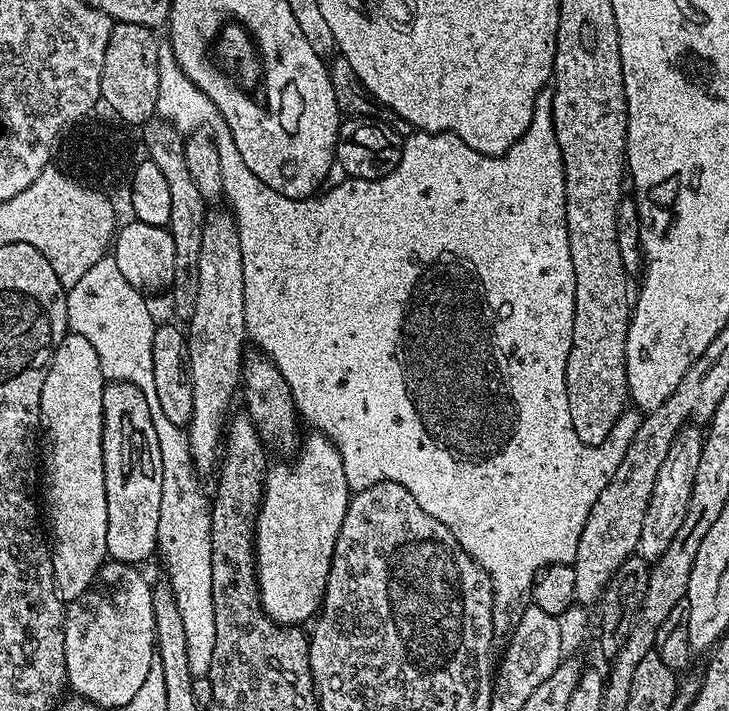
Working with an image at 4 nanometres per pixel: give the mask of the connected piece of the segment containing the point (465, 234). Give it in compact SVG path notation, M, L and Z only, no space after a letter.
M168 42L158 43L158 102L156 103L156 110L163 119L174 122L177 129L210 129L211 135L215 139L218 162L222 162L222 186L224 187L222 196L223 199L228 199L226 204L236 218L238 236L242 242L242 282L244 283L244 297L246 298L244 309L246 310L248 335L251 343L256 343L260 347L257 349L276 365L277 370L286 382L286 386L290 386L290 394L292 400L296 403L299 415L303 419L305 416L312 423L311 427L320 435L327 436L328 439L334 442L338 454L342 454L342 470L346 470L346 482L349 489L359 490L366 486L374 486L383 480L398 482L402 486L406 486L406 490L410 490L410 494L414 494L418 506L422 506L422 510L426 510L426 514L430 514L430 518L438 518L438 522L442 522L442 526L446 526L450 530L450 534L454 534L454 538L458 538L462 550L466 550L466 554L470 554L476 559L478 566L482 566L482 570L486 570L486 574L492 583L492 593L494 594L493 629L497 633L504 631L504 633L507 633L513 625L519 622L524 608L529 605L532 584L536 580L536 575L543 568L548 567L549 564L572 564L575 561L578 554L578 542L582 538L582 526L586 526L586 518L590 518L590 510L594 506L594 502L598 502L598 494L602 494L602 490L606 490L606 482L610 482L610 478L614 478L614 470L622 462L623 455L626 454L626 449L630 446L630 441L634 438L634 433L641 426L644 417L639 409L632 406L626 408L619 416L618 421L615 422L613 429L607 434L605 441L600 442L598 446L580 443L578 434L574 434L574 422L570 422L570 406L566 402L566 358L570 358L570 346L574 338L574 286L576 283L574 282L574 262L570 262L570 238L566 226L564 167L562 166L562 154L558 150L558 138L554 134L552 92L545 90L536 97L536 105L534 106L530 126L522 134L522 138L518 138L518 142L514 146L510 146L510 150L500 156L487 156L486 154L478 154L478 150L470 150L470 146L466 146L466 142L462 142L462 138L458 138L453 132L422 132L416 130L411 133L412 137L407 137L404 140L402 158L390 174L386 174L377 180L344 178L341 179L341 184L334 185L329 192L321 191L319 194L312 194L307 198L297 198L295 195L285 194L266 186L266 182L262 182L262 178L258 178L258 174L254 174L254 170L250 170L250 166L246 166L246 162L242 162L242 154L238 154L238 150L234 146L234 134L230 130L230 126L226 126L226 122L221 120L220 112L214 106L214 102L210 102L210 98L206 98L206 94L202 90L198 90L198 86L194 82L190 82L190 78L182 70L182 66L174 54L171 43Z

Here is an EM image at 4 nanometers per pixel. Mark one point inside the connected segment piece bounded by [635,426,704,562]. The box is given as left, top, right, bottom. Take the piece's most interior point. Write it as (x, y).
(671, 495)

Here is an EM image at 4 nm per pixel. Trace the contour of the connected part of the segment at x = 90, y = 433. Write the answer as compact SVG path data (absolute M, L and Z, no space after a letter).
M69 331L54 350L48 364L46 382L40 395L40 423L42 436L48 439L48 457L42 460L42 504L46 509L46 524L50 529L50 551L52 573L56 592L65 602L75 602L97 583L100 567L109 559L106 546L108 529L108 507L106 506L106 478L102 458L102 394L106 379L94 346L81 334Z

